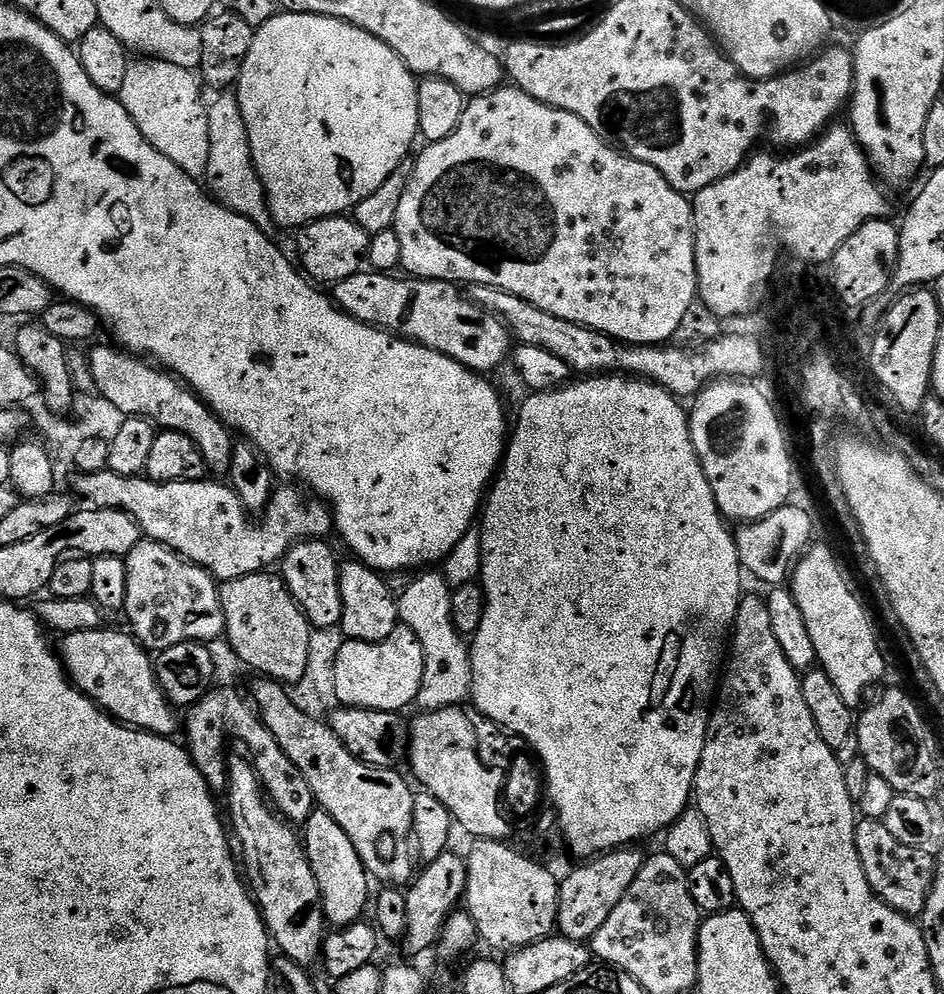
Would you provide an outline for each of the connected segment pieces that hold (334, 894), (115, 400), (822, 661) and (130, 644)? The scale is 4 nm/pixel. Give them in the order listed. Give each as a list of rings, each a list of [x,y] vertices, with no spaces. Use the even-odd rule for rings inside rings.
[[[313,810],[308,820],[302,825],[302,843],[304,851],[308,854],[308,861],[314,870],[314,878],[318,878],[318,886],[320,887],[320,901],[324,903],[324,919],[333,929],[347,928],[349,924],[357,923],[361,919],[360,916],[364,912],[364,907],[369,907],[370,892],[368,896],[368,883],[370,877],[368,871],[364,868],[362,858],[358,858],[358,850],[354,850],[354,842],[350,842],[350,838],[346,838],[346,830],[342,830],[342,826],[338,826],[338,822],[334,822],[334,818],[330,818],[330,814],[326,814],[323,810]]]
[[[100,344],[93,352],[91,350],[87,353],[90,374],[93,375],[98,395],[110,402],[112,409],[121,417],[137,416],[149,420],[157,429],[186,434],[186,438],[190,438],[194,446],[198,446],[204,459],[205,469],[209,473],[217,472],[217,474],[212,473],[217,477],[227,477],[232,465],[234,447],[234,436],[229,428],[183,380],[173,373],[161,370],[147,359],[119,346],[108,344]]]
[[[820,544],[809,547],[790,572],[790,591],[806,618],[806,630],[814,642],[819,667],[830,674],[830,682],[846,703],[856,706],[871,684],[884,676],[884,656],[876,641],[876,628],[864,604],[848,589],[848,580],[836,556]]]
[[[101,626],[89,632],[63,637],[59,641],[60,648],[58,644],[58,655],[64,671],[68,673],[72,687],[89,696],[112,719],[138,732],[175,737],[178,712],[166,698],[162,686],[158,686],[153,657],[147,648],[136,641],[135,636],[124,632],[111,632],[108,626]]]

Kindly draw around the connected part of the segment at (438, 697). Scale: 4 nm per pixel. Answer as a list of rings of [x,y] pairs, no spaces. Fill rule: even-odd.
[[[424,570],[417,580],[409,579],[399,593],[396,605],[400,611],[400,624],[409,627],[422,642],[425,654],[421,690],[415,703],[421,709],[437,712],[439,708],[455,708],[469,699],[472,690],[472,658],[465,637],[454,626],[451,618],[453,589],[436,570]]]

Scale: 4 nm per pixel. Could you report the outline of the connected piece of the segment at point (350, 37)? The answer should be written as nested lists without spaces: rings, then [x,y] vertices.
[[[281,11],[266,26],[255,29],[250,54],[246,54],[246,62],[240,71],[240,79],[234,88],[236,101],[240,104],[242,118],[246,122],[246,134],[248,135],[248,149],[252,155],[252,165],[256,167],[258,178],[264,187],[264,193],[268,199],[268,215],[271,223],[281,224],[284,228],[299,230],[310,222],[342,216],[351,213],[362,202],[362,198],[370,198],[394,170],[406,159],[409,159],[412,143],[420,136],[418,126],[418,80],[412,71],[378,38],[371,36],[366,30],[355,28],[345,20],[335,20],[329,16],[315,16],[309,12]]]

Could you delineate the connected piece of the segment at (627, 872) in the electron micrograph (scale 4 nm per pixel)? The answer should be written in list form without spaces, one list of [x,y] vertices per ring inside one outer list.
[[[625,846],[603,853],[581,863],[584,864],[581,868],[574,869],[565,880],[563,877],[559,881],[560,901],[556,915],[559,935],[565,936],[567,940],[591,941],[602,922],[610,918],[614,906],[622,902],[622,894],[630,890],[630,882],[638,878],[638,870],[642,870],[646,859],[645,853],[640,853],[638,849],[636,846]]]

